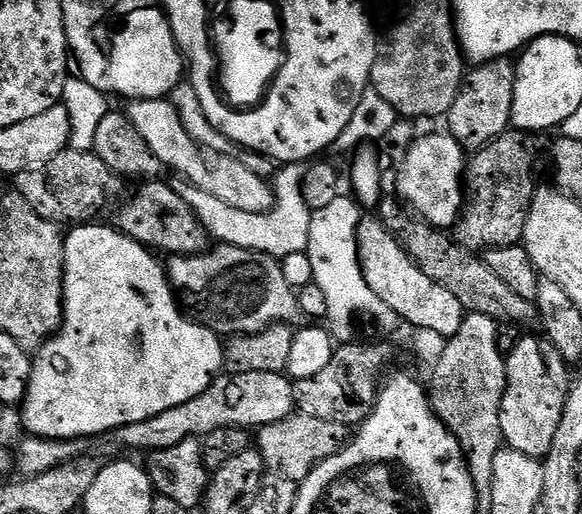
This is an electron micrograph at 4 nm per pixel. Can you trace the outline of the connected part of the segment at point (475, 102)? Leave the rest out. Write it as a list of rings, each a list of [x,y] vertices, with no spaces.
[[[511,60],[485,61],[463,74],[463,81],[446,116],[447,132],[459,145],[487,145],[498,135],[509,132],[514,99],[514,65]]]

